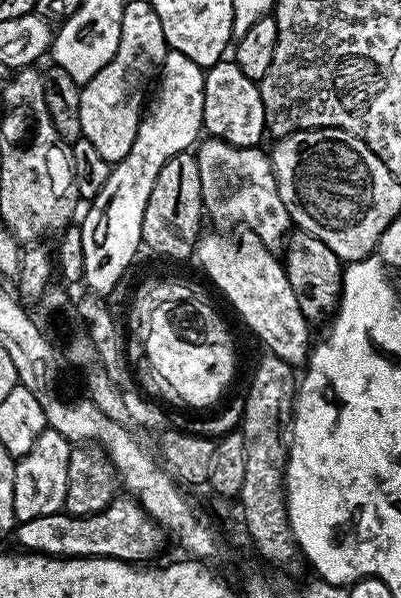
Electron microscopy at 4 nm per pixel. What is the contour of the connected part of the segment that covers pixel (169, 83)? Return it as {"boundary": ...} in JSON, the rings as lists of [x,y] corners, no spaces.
{"boundary":[[[168,49],[163,66],[157,75],[154,87],[155,99],[150,99],[149,109],[137,128],[137,140],[133,140],[133,148],[129,148],[129,156],[125,160],[114,163],[111,175],[104,187],[90,199],[87,215],[81,219],[83,231],[81,244],[85,244],[85,272],[82,285],[88,286],[95,296],[107,296],[111,289],[123,278],[123,273],[131,266],[135,253],[143,246],[143,221],[145,220],[145,204],[149,204],[149,192],[153,192],[153,184],[157,180],[157,172],[165,168],[165,164],[173,156],[190,151],[200,141],[203,129],[203,105],[205,104],[205,84],[203,83],[204,67],[199,66],[185,52]]]}

